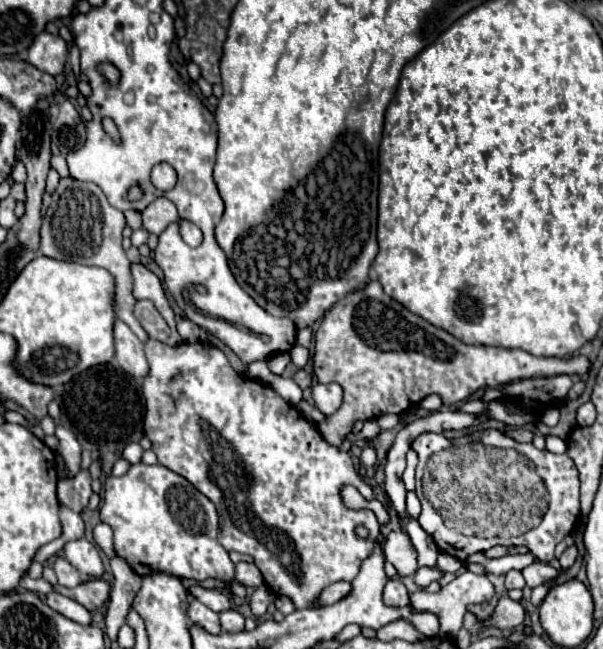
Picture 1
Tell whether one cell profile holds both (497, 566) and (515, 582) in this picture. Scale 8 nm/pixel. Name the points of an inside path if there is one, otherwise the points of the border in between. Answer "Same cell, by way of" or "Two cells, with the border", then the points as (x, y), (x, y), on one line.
Two cells, with the border (505, 576), (506, 573), (508, 573), (508, 571), (518, 570), (522, 572)

